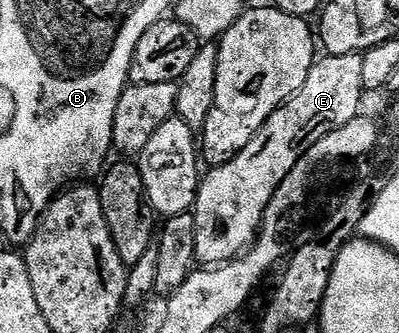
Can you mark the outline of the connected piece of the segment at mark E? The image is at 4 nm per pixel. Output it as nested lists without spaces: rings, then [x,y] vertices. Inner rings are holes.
[[[329,54],[315,59],[312,70],[300,86],[300,90],[292,99],[276,109],[260,126],[260,130],[234,155],[227,164],[219,164],[209,169],[210,173],[201,177],[198,185],[198,196],[194,200],[192,215],[194,218],[194,233],[196,234],[195,261],[202,266],[221,266],[245,253],[253,245],[262,226],[262,216],[270,204],[271,198],[276,194],[278,188],[286,184],[286,175],[296,166],[296,162],[324,134],[332,134],[332,130],[340,130],[340,126],[348,126],[360,114],[358,108],[364,97],[364,66],[361,55],[340,54],[331,56]]]

